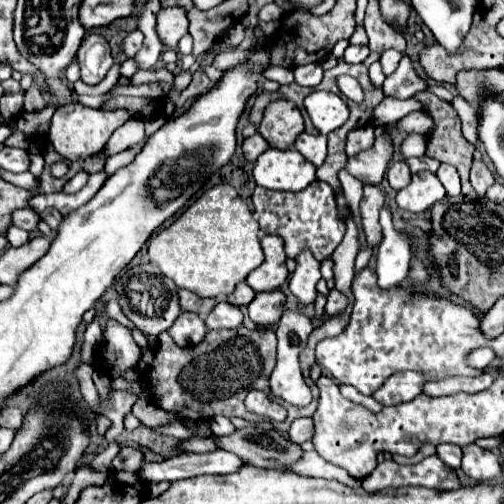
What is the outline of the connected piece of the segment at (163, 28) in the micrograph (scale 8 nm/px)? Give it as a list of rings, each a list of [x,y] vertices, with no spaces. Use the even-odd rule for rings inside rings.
[[[163,8],[157,14],[155,30],[165,48],[177,50],[177,42],[187,34],[187,16],[183,8]]]

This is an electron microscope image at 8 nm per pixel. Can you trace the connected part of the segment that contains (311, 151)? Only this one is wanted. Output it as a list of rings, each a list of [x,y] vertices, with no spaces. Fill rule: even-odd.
[[[303,132],[297,142],[295,148],[315,166],[321,166],[325,162],[327,156],[327,138],[325,136],[311,136],[307,132]]]

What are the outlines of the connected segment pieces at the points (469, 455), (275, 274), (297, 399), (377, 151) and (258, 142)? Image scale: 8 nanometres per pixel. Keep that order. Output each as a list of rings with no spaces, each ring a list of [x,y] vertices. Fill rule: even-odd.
[[[467,444],[463,450],[463,472],[471,476],[477,482],[495,480],[501,476],[501,464],[499,458],[491,450],[483,450],[477,444]]]
[[[265,234],[261,238],[261,248],[265,252],[265,262],[259,268],[255,268],[253,272],[249,272],[247,284],[255,292],[277,290],[277,288],[281,288],[281,284],[289,276],[289,272],[285,268],[287,256],[283,250],[283,238],[273,236],[273,234]]]
[[[285,312],[275,330],[279,346],[277,346],[277,366],[271,374],[271,390],[277,398],[281,398],[293,406],[307,406],[311,402],[311,392],[303,380],[301,368],[299,368],[299,358],[297,358],[299,352],[305,348],[311,330],[313,330],[313,322],[307,316],[303,316],[301,312]]]
[[[377,126],[375,144],[355,156],[351,156],[345,164],[345,170],[359,178],[363,184],[381,184],[387,166],[393,156],[393,142],[387,134],[385,126]]]
[[[257,132],[257,134],[253,134],[251,138],[245,138],[245,142],[243,142],[243,156],[245,156],[249,162],[255,162],[257,156],[263,154],[267,148],[269,148],[267,140]]]

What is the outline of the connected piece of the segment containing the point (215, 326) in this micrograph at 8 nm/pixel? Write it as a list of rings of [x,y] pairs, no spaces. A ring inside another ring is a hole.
[[[221,300],[217,302],[217,306],[211,310],[211,314],[207,316],[205,324],[211,330],[221,330],[221,328],[239,328],[243,322],[243,314],[239,308],[235,308],[233,304]]]

